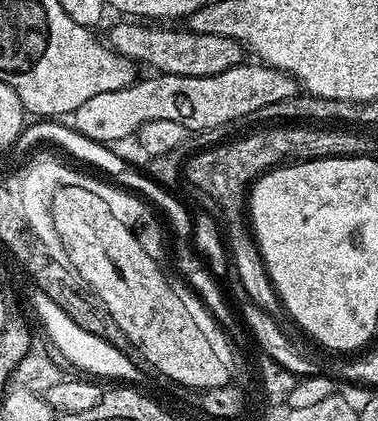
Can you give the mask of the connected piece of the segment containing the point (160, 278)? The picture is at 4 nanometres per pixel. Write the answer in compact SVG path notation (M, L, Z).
M85 188L62 190L57 194L54 213L57 229L61 231L81 274L104 295L105 302L112 307L117 321L125 327L125 334L129 334L124 341L145 357L146 367L154 366L163 377L185 386L186 391L219 388L231 382L235 350L226 332L217 325L216 319L181 278L173 276L169 279L161 271L162 263L152 261L149 254L145 254L145 250L139 245L139 237L133 230L119 224L110 210L105 210L105 206L101 206L101 202L97 202L97 198L93 198L93 194L89 194Z

